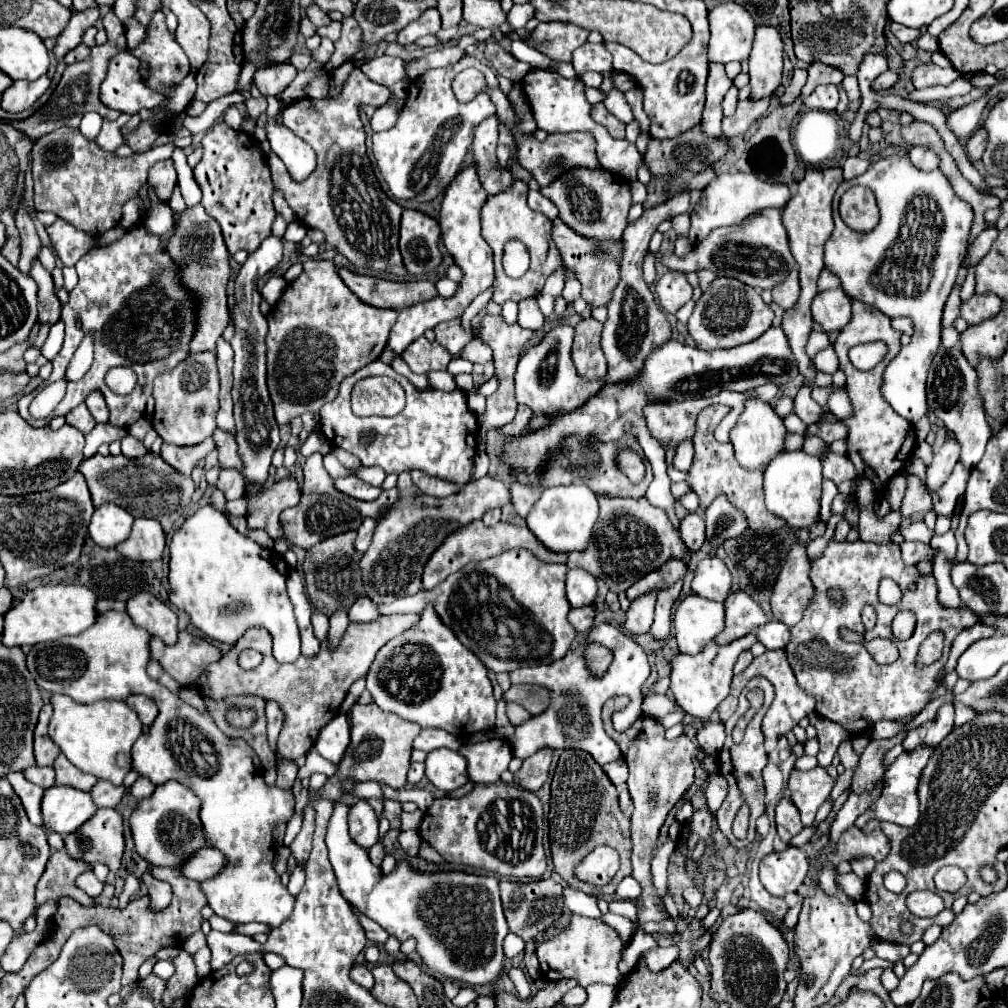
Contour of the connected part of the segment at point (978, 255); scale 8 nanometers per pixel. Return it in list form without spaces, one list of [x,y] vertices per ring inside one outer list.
[[[989,226],[987,230],[983,230],[983,232],[973,240],[973,244],[969,246],[969,252],[967,252],[965,260],[963,260],[965,270],[969,270],[971,266],[975,266],[975,264],[987,254],[987,250],[991,248],[991,244],[993,244],[993,240],[997,238],[997,234],[999,234],[999,230],[997,230],[995,226]]]

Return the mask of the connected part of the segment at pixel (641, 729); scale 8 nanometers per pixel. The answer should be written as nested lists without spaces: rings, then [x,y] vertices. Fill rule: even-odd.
[[[641,716],[627,732],[623,732],[627,744],[619,744],[625,762],[629,766],[629,794],[635,804],[633,816],[631,816],[631,842],[633,842],[633,872],[631,876],[641,884],[643,892],[637,898],[637,922],[639,926],[649,932],[667,932],[667,934],[677,934],[677,920],[669,916],[665,910],[661,910],[661,900],[659,894],[653,886],[651,878],[651,858],[653,850],[657,848],[657,838],[659,838],[659,828],[663,826],[669,810],[675,806],[675,802],[681,800],[685,790],[693,784],[693,756],[697,752],[695,744],[683,734],[675,740],[665,740],[665,730],[649,716]]]

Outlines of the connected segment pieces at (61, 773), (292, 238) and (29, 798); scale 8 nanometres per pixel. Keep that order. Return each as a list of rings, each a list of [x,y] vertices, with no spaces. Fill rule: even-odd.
[[[63,754],[57,756],[53,768],[57,772],[57,784],[65,784],[65,786],[73,786],[73,788],[79,788],[79,790],[89,792],[95,786],[95,782],[97,782],[95,776],[77,770]]]
[[[293,222],[286,228],[283,238],[287,241],[298,243],[307,235],[307,228],[299,222]]]
[[[11,772],[7,774],[7,780],[11,782],[13,790],[17,792],[17,796],[21,798],[23,806],[25,806],[25,812],[29,816],[29,820],[35,824],[35,826],[43,826],[43,816],[41,816],[41,798],[43,798],[43,788],[27,782],[27,778],[21,774],[21,772]]]

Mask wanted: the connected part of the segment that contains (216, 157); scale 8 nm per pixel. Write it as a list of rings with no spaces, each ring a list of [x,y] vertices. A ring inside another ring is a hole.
[[[217,122],[201,140],[203,158],[193,168],[195,180],[203,190],[201,206],[209,216],[213,216],[225,236],[225,244],[231,254],[245,250],[255,252],[261,242],[271,236],[271,224],[277,216],[273,208],[273,182],[267,166],[265,152],[255,136],[233,130],[225,122]]]

